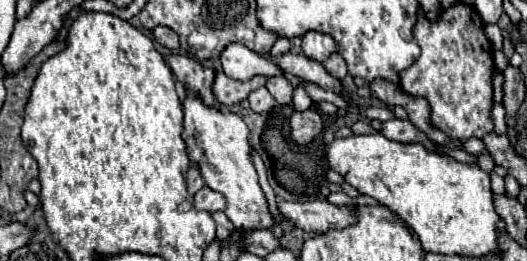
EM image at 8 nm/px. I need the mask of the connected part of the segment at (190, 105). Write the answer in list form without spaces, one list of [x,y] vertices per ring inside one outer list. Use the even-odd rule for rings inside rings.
[[[187,94],[183,102],[185,112],[185,144],[191,164],[195,164],[205,184],[227,198],[225,214],[235,224],[237,230],[259,230],[259,228],[273,228],[275,220],[269,212],[267,198],[259,186],[259,178],[255,166],[249,156],[249,130],[241,116],[237,114],[223,114],[217,108],[207,108],[203,102],[197,102],[193,94]]]

